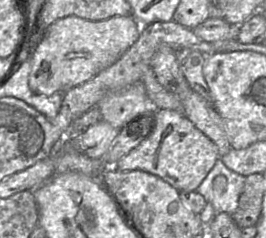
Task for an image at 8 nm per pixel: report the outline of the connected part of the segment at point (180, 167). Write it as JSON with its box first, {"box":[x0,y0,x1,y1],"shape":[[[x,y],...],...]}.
{"box":[113,109,219,191],"shape":[[[157,109],[148,137],[113,167],[122,172],[141,170],[159,177],[178,191],[196,191],[219,158],[217,146],[182,111]]]}

